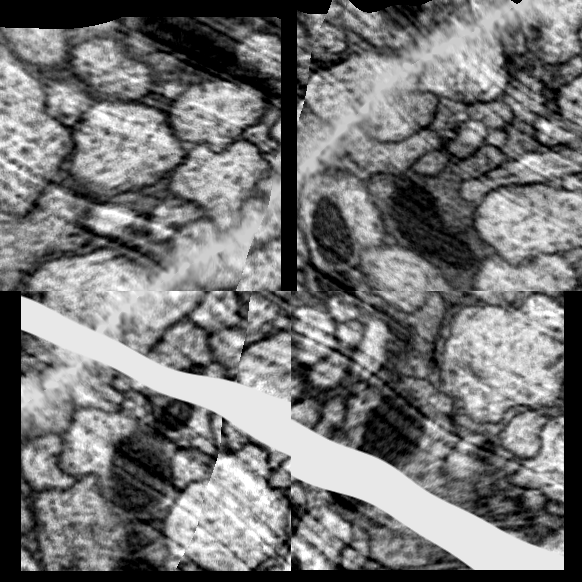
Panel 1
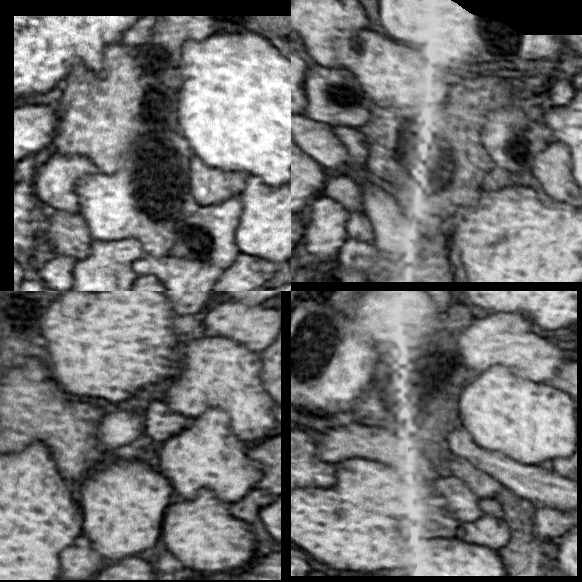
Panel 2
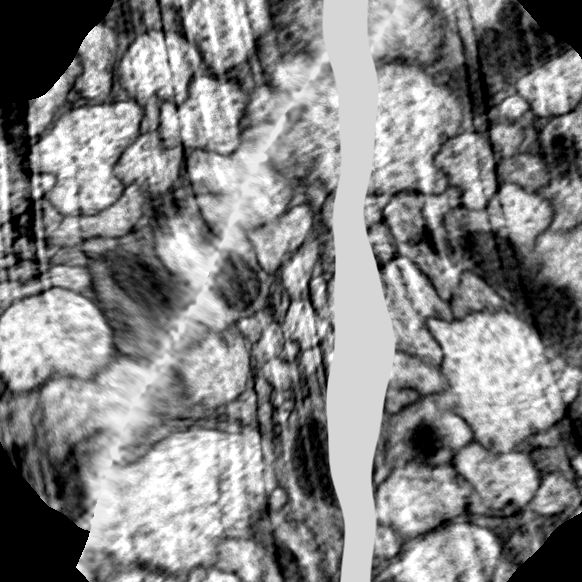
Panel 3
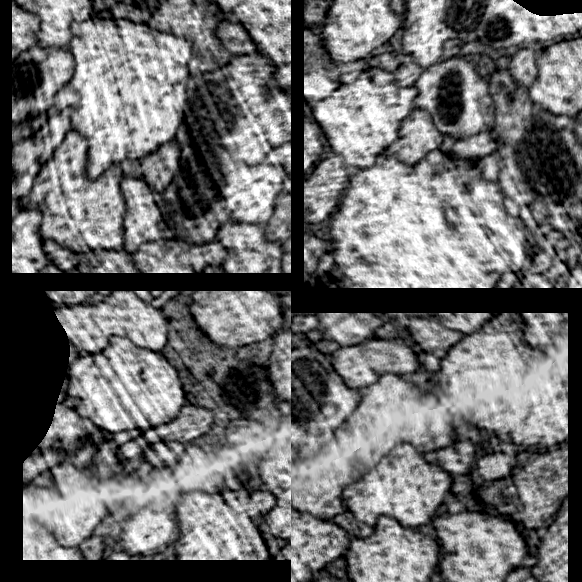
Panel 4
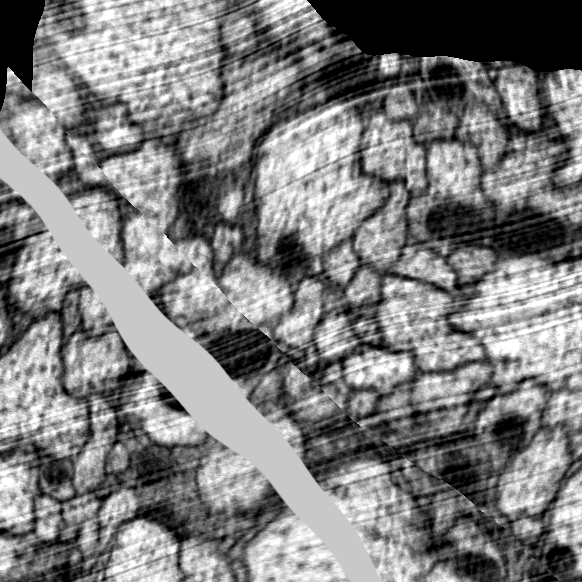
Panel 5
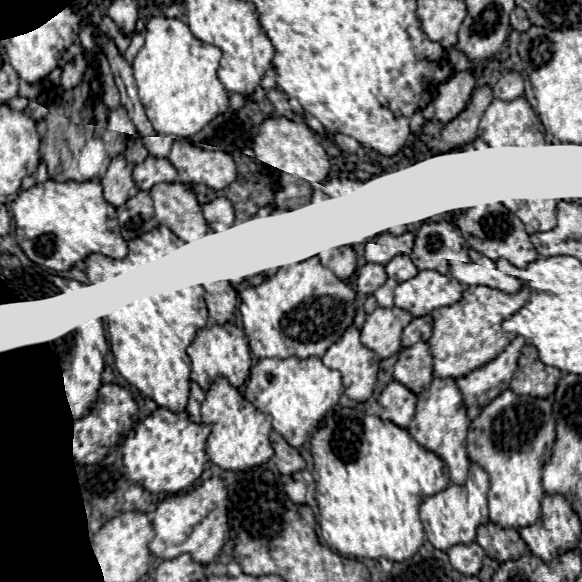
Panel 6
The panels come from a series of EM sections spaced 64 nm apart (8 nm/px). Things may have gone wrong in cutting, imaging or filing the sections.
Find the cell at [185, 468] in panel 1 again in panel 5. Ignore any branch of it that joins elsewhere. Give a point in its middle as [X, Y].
[468, 263]

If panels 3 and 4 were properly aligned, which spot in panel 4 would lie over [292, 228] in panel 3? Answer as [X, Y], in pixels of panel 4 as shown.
[391, 359]

